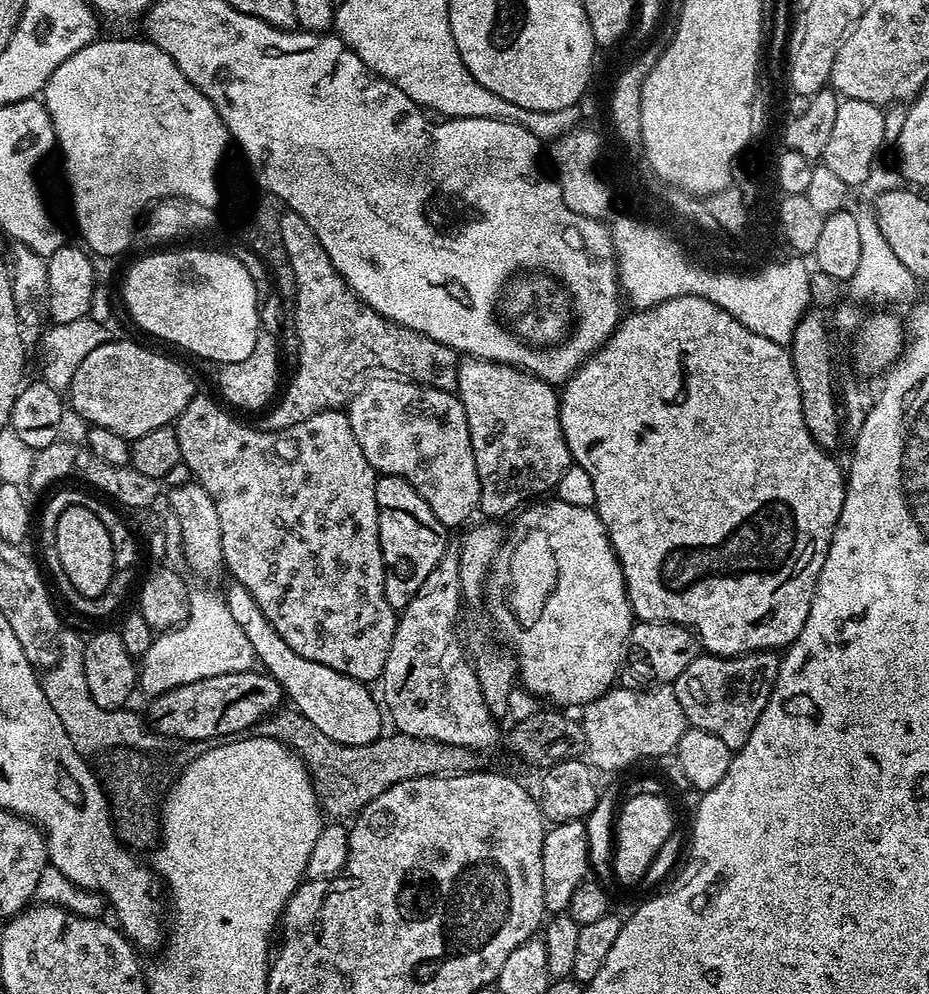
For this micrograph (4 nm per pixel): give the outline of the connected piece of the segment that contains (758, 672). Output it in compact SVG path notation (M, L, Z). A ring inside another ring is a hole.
M772 650L746 652L743 656L697 656L674 681L678 706L682 706L685 721L693 728L714 734L714 738L722 738L728 748L738 750L746 738L750 738L750 730L754 730L770 698L780 662L781 657Z

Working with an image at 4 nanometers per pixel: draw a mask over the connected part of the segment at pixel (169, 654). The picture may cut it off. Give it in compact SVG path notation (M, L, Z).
M193 587L188 594L188 616L177 628L159 633L150 650L138 664L138 688L148 698L160 696L172 688L218 674L246 672L253 667L254 657L242 626L234 622L230 610L219 595L207 596L200 588Z

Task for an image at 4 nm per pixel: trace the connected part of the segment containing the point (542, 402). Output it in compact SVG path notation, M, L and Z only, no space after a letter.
M464 356L457 363L456 369L458 382L455 393L466 410L466 426L470 430L474 462L478 466L478 512L489 521L500 522L503 516L511 517L521 506L551 493L558 478L562 478L562 474L566 474L568 467L574 463L560 421L560 397L553 385L513 364L499 364L493 360L479 360L477 356Z

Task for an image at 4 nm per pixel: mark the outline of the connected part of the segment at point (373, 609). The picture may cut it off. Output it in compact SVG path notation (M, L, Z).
M197 394L184 407L182 414L176 417L174 427L178 434L182 463L192 471L193 477L208 491L210 498L214 498L214 506L218 506L225 569L229 573L232 571L231 579L235 583L250 590L254 602L258 602L270 626L274 626L274 630L283 638L286 646L294 650L294 654L310 662L322 662L322 666L330 666L330 670L338 670L355 680L379 681L384 675L384 663L390 654L390 642L394 638L398 612L390 606L390 602L386 602L384 589L384 555L380 545L380 511L376 501L378 473L370 466L366 454L362 454L362 446L358 446L358 438L354 438L354 430L347 415L340 410L323 412L314 414L314 418L306 418L306 422L298 422L298 426L286 426L277 432L270 432L263 427L251 428L235 420L231 416L233 413L227 407L224 408L219 408L210 397Z

